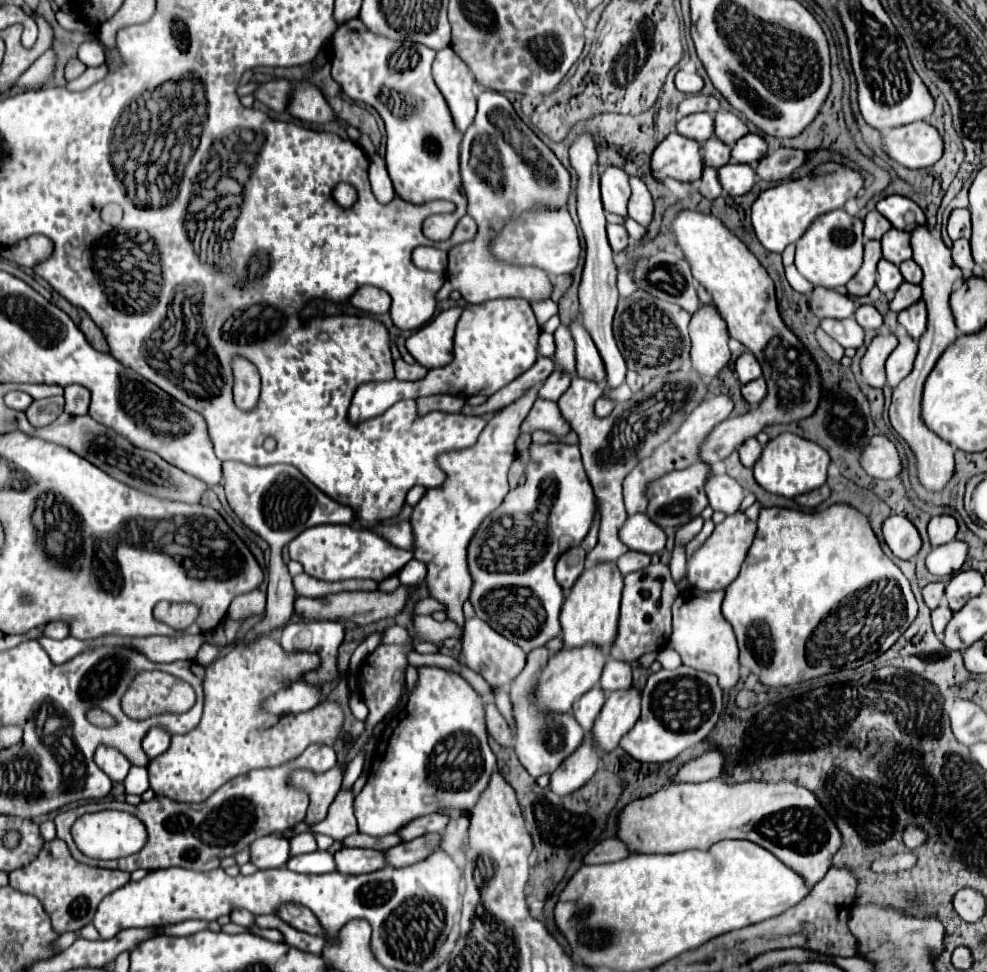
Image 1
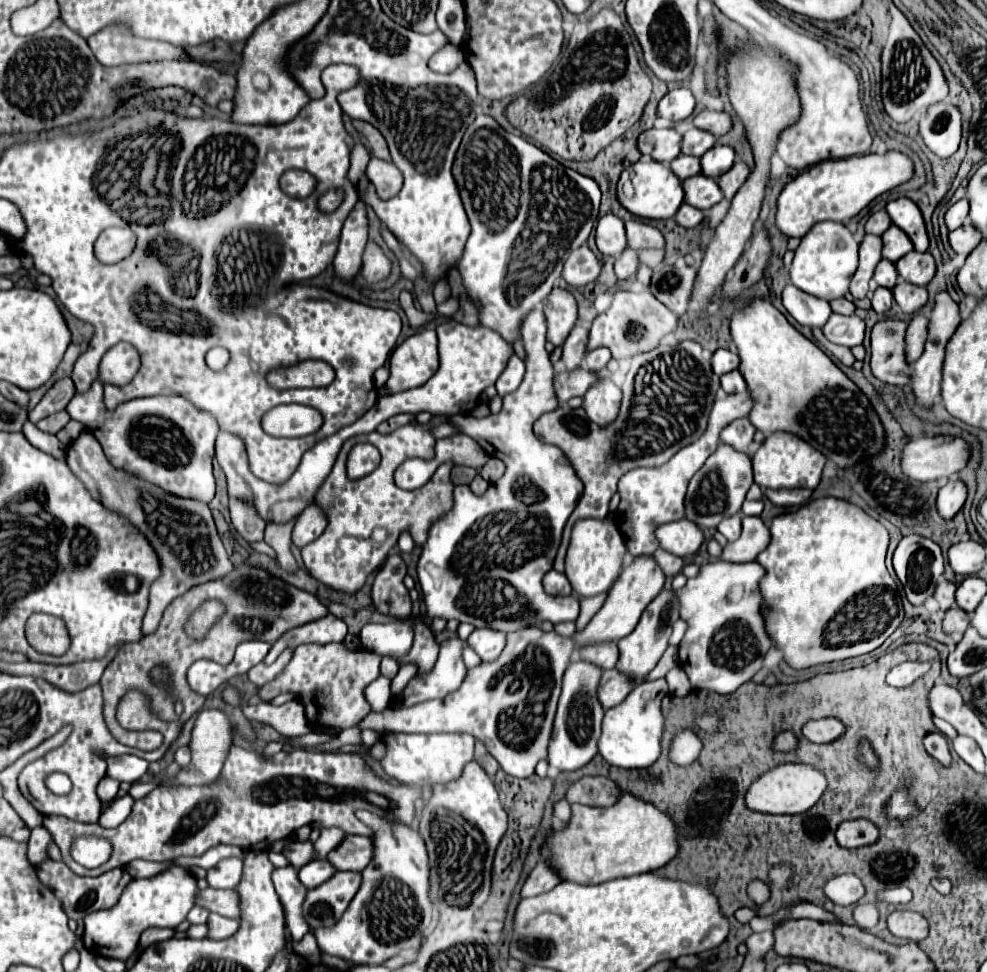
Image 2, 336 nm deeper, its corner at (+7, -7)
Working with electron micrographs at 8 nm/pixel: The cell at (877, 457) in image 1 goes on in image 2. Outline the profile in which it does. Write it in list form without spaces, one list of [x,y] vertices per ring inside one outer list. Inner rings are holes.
[[[917,438],[909,440],[901,454],[901,472],[917,482],[955,478],[969,460],[969,448],[961,438]]]

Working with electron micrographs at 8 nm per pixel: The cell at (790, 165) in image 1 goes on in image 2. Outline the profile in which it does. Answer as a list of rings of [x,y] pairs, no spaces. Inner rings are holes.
[[[739,160],[739,162],[735,162],[735,166],[727,174],[723,174],[719,178],[721,190],[723,190],[723,194],[725,194],[727,200],[731,200],[735,196],[735,192],[745,184],[747,176],[749,176],[749,166]]]

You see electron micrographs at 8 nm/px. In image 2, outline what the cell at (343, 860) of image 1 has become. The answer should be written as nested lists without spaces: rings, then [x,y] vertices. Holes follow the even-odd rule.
[[[313,860],[309,864],[305,864],[299,870],[299,880],[307,886],[307,888],[317,888],[323,882],[327,882],[333,874],[335,874],[335,866],[329,860]]]

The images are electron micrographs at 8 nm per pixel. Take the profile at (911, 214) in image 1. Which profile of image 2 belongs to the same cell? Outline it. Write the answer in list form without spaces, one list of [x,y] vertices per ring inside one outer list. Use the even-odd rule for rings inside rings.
[[[897,198],[897,200],[891,200],[885,206],[885,210],[889,212],[891,222],[911,238],[911,242],[915,244],[915,250],[925,252],[929,246],[929,238],[927,238],[925,222],[917,204],[909,198]]]

